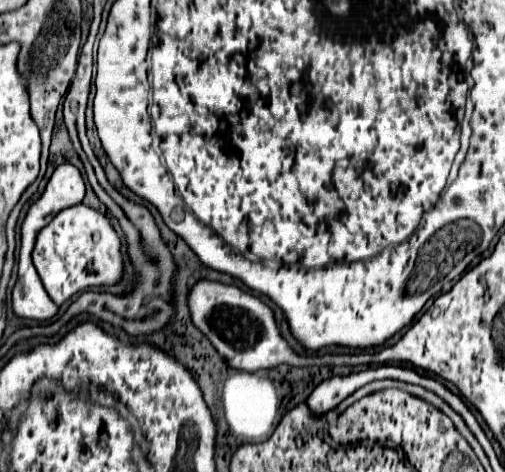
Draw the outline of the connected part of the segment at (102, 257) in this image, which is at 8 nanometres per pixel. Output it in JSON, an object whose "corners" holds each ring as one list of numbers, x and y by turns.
{"corners":[[74,205,60,211,46,227,40,229,32,261,46,293,56,305,62,305,74,293,86,291,88,287,112,285,122,273,120,239,116,231,102,213,86,205]]}

